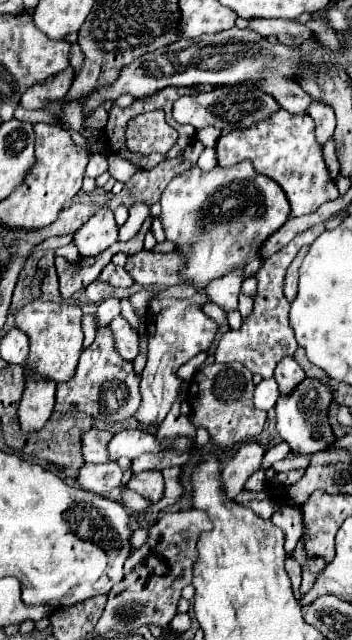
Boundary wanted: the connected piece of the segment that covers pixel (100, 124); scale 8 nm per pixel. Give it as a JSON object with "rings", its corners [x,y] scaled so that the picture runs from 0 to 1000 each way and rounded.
{"rings":[[[281,167],[276,173],[264,173],[264,177],[253,180],[253,186],[247,186],[247,198],[293,202],[293,198],[304,195],[304,186],[310,186],[310,177],[304,177],[293,167]]]}

